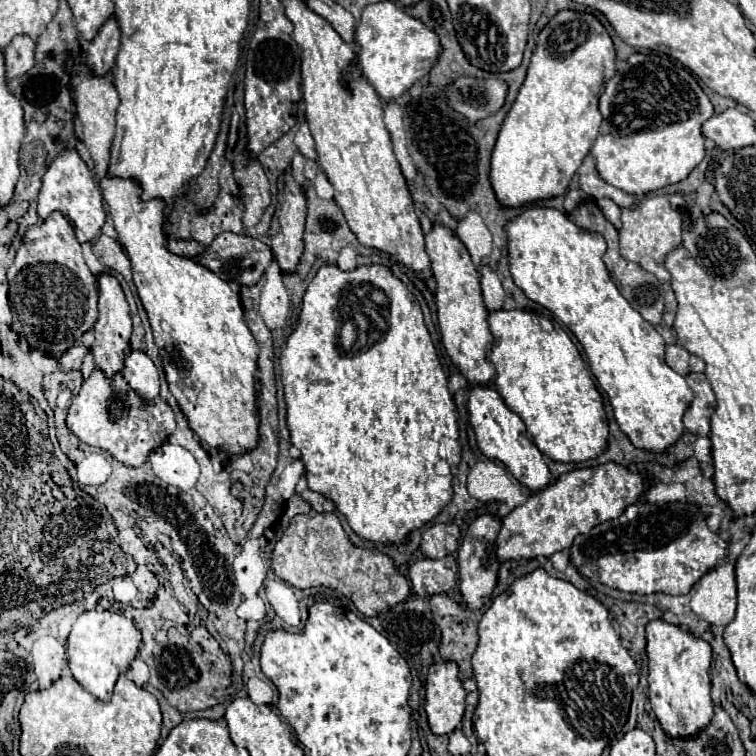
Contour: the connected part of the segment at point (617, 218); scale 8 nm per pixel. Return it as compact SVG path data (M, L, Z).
M607 197L599 199L597 205L599 205L599 209L603 211L603 215L605 215L617 229L621 229L621 209L619 209L611 199L607 199Z

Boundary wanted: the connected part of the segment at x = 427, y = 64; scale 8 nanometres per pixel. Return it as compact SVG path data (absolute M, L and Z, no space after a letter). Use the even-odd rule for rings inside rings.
M393 1L371 3L363 9L363 17L355 29L355 45L357 63L363 75L375 87L379 97L387 101L393 101L405 93L405 89L429 73L429 69L437 63L437 57L441 57L437 33L433 33L433 29L429 29L423 21L417 21L399 9Z

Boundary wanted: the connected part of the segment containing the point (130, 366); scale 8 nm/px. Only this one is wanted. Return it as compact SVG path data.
M129 349L125 357L123 377L145 401L151 401L159 395L159 373L145 351Z

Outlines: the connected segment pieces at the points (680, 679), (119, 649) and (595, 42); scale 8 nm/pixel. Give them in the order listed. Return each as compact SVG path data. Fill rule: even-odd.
M663 619L647 625L647 659L649 659L649 699L661 727L671 737L687 737L707 727L713 717L709 697L711 679L711 645L691 631L683 631Z
M91 609L77 617L69 633L69 643L67 643L69 669L73 677L91 695L95 695L101 701L109 701L117 677L129 669L139 647L141 647L141 631L137 629L133 619L125 617L119 611Z
M561 9L557 11L551 21L541 29L537 49L531 57L527 77L523 81L523 87L507 113L493 155L491 155L491 185L497 193L497 199L507 207L519 207L525 203L533 203L539 199L565 195L569 191L569 185L583 161L583 157L591 151L591 145L599 133L601 127L601 111L599 111L599 95L605 87L605 71L615 69L615 47L607 33L607 29L601 25L601 21L585 11L571 11ZM563 43L575 43L575 47L563 55Z

